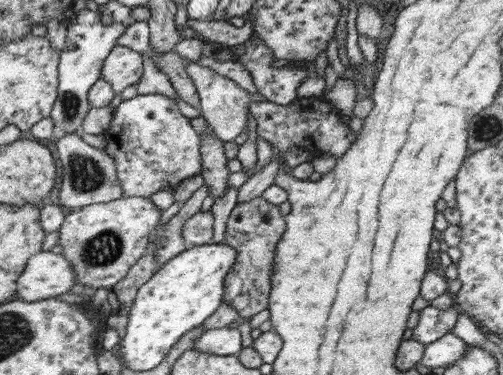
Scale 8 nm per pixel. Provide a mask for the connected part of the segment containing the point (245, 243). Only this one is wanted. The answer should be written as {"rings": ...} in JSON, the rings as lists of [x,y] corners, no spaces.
{"rings":[[[261,195],[253,197],[250,201],[237,203],[232,208],[230,215],[225,223],[226,231],[224,233],[223,243],[235,249],[234,266],[230,268],[229,273],[225,275],[223,282],[223,303],[231,305],[240,319],[248,319],[256,315],[258,311],[267,308],[267,299],[269,294],[269,275],[271,274],[271,265],[274,265],[273,251],[278,243],[279,237],[285,228],[284,216],[278,211],[278,206],[268,203]]]}

